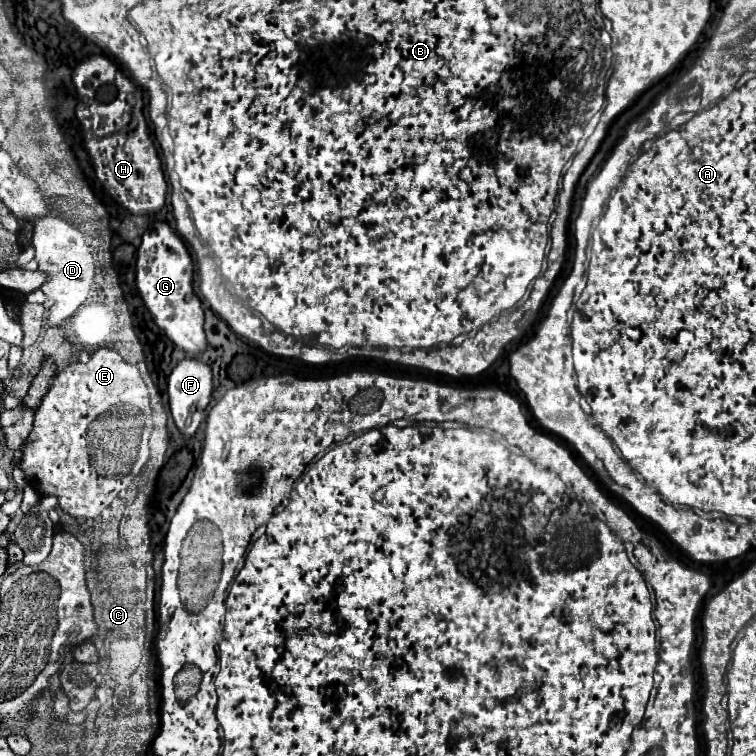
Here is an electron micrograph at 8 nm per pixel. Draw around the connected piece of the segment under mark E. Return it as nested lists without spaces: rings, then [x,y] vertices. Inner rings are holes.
[[[104,347],[98,349],[88,363],[72,363],[54,377],[36,411],[34,428],[23,445],[24,454],[19,466],[26,471],[30,486],[42,495],[56,495],[62,511],[72,517],[98,517],[110,507],[118,493],[128,489],[130,481],[134,481],[134,475],[116,479],[114,475],[96,475],[96,471],[92,471],[92,455],[88,455],[88,423],[100,419],[100,415],[112,411],[112,407],[150,411],[150,399],[138,369],[126,363],[114,349]]]

